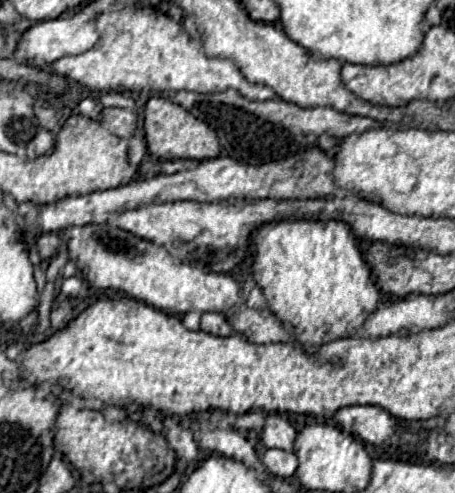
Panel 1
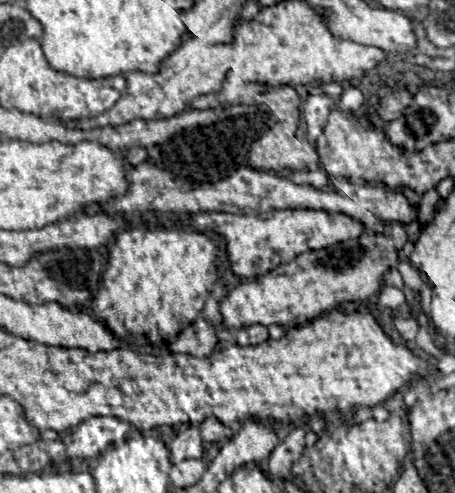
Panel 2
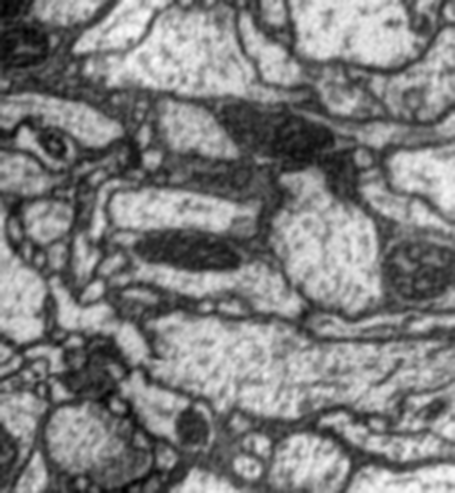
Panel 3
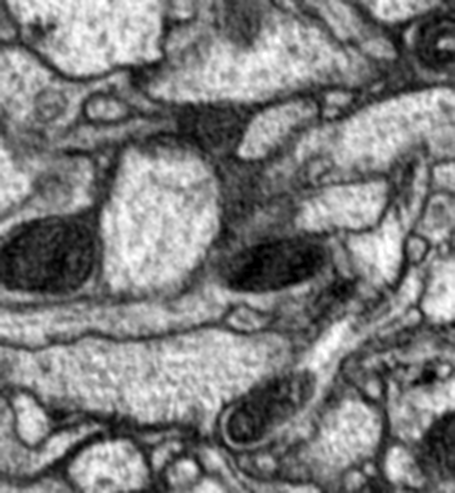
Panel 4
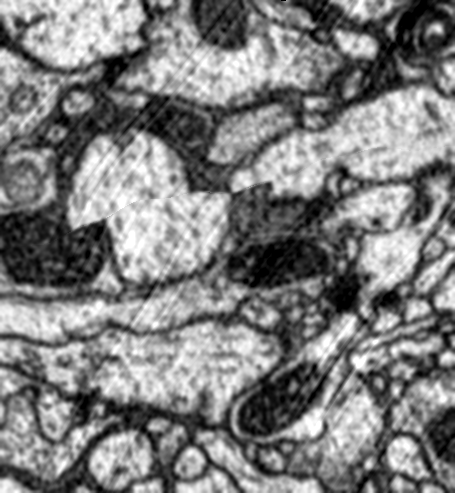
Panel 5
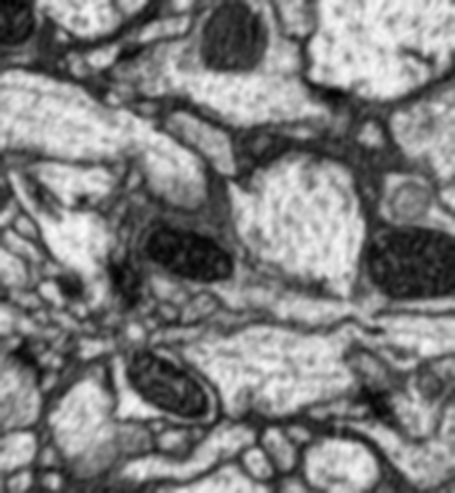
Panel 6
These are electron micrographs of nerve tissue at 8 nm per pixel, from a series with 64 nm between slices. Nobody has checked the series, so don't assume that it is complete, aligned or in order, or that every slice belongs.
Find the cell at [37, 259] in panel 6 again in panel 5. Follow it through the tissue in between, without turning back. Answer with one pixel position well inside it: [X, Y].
[432, 273]

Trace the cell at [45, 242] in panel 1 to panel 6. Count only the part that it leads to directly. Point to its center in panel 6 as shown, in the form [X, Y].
[24, 227]

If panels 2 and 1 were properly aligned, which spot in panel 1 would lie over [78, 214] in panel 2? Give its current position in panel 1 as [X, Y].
[389, 204]

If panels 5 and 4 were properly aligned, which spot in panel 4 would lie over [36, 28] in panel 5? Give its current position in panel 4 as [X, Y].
[52, 36]

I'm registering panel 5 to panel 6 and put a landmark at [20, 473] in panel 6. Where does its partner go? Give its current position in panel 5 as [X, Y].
[400, 476]

